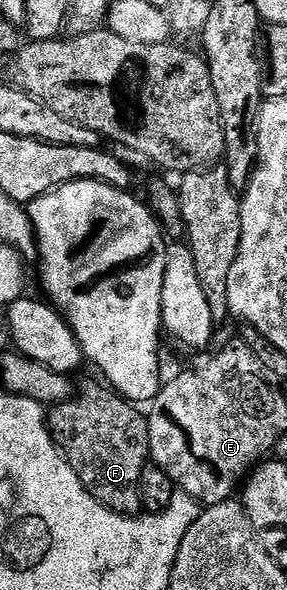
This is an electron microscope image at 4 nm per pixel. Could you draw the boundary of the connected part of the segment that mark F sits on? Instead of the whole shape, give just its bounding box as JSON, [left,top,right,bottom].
[49,383,151,517]

